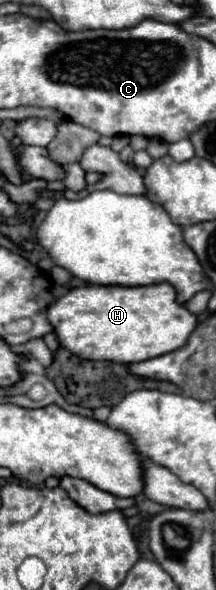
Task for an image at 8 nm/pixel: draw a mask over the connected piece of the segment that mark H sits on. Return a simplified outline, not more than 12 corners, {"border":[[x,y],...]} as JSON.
{"border":[[168,283],[72,287],[48,307],[64,349],[138,363],[198,325]]}

